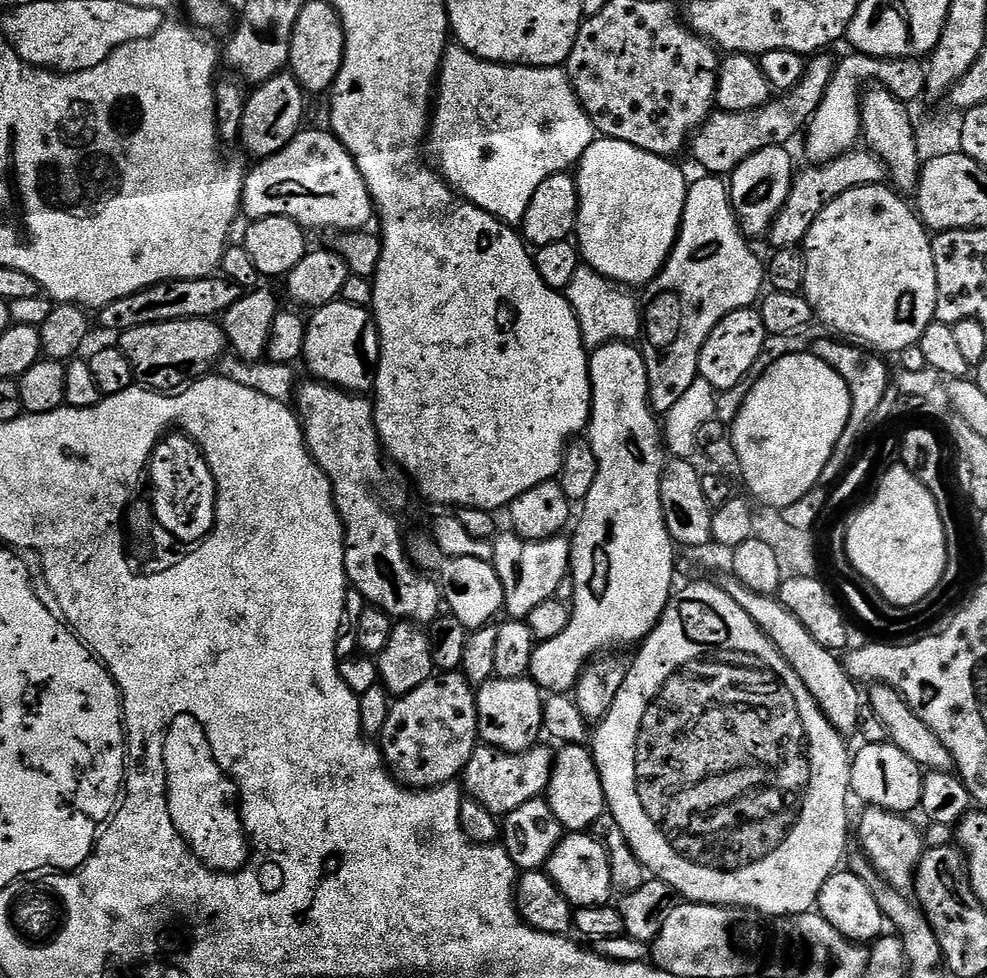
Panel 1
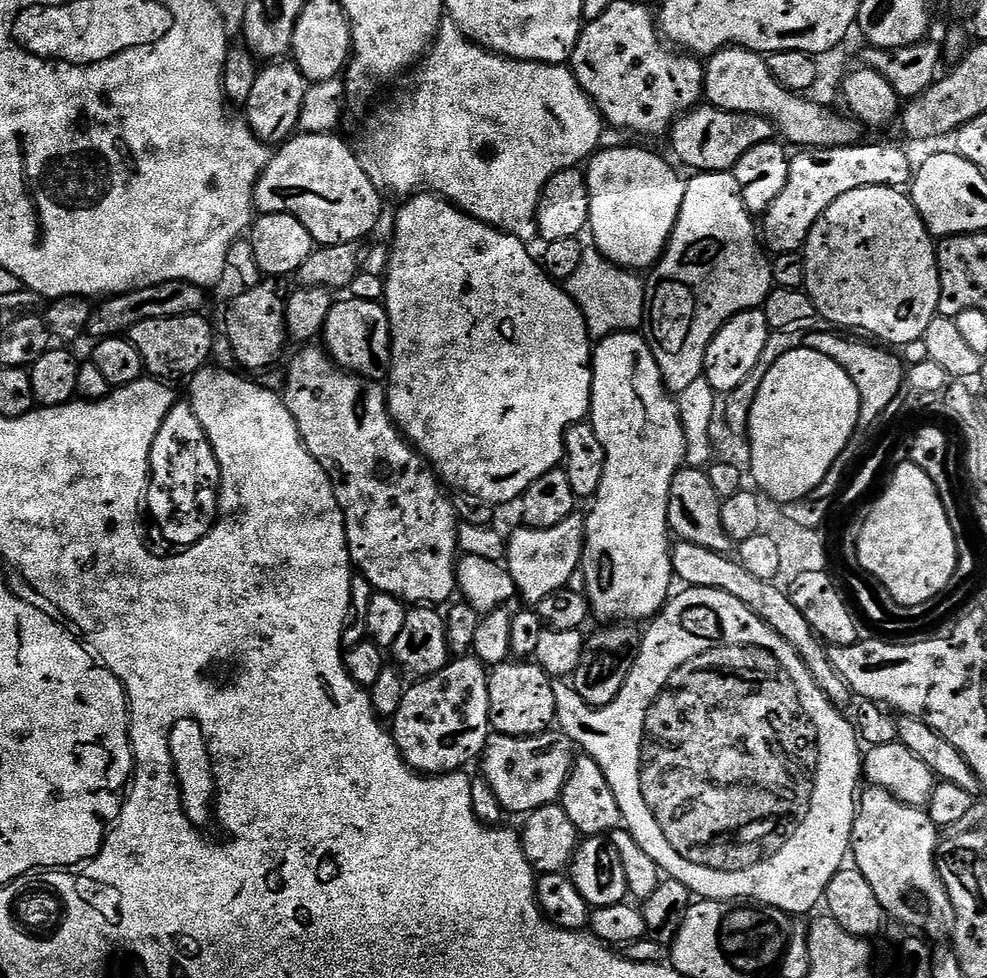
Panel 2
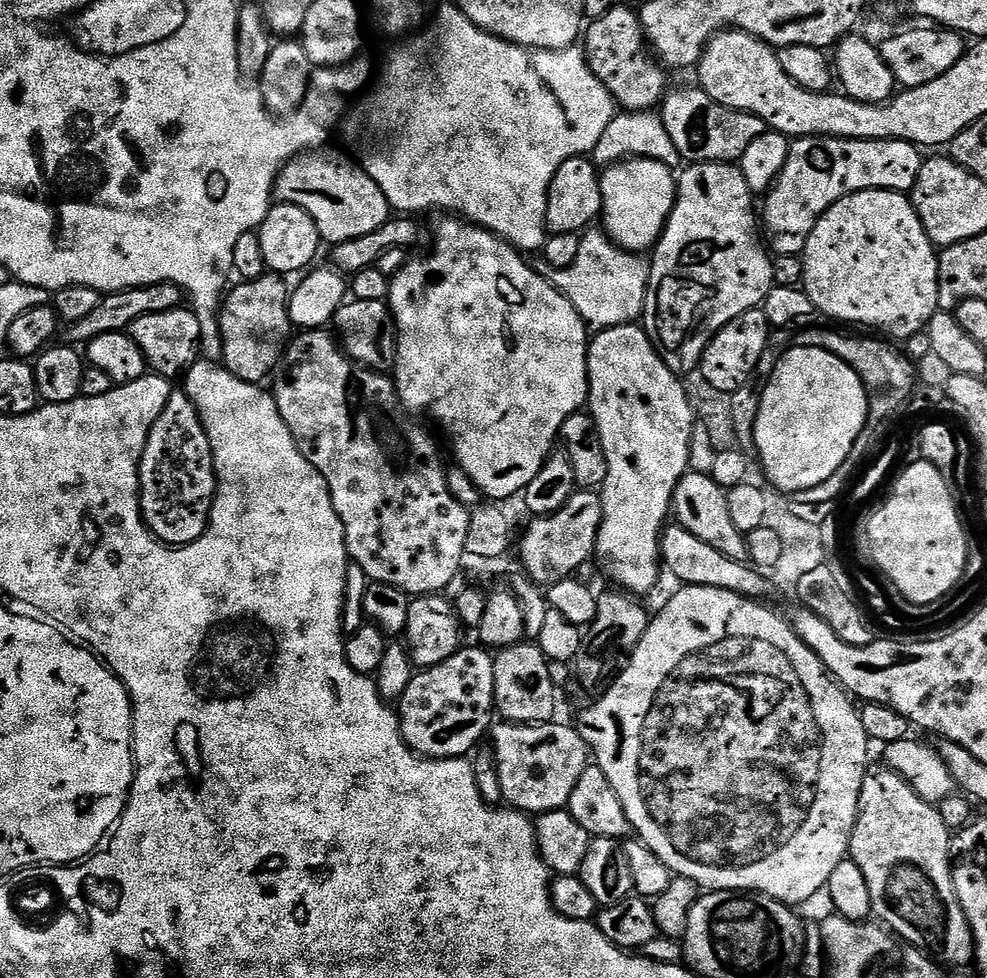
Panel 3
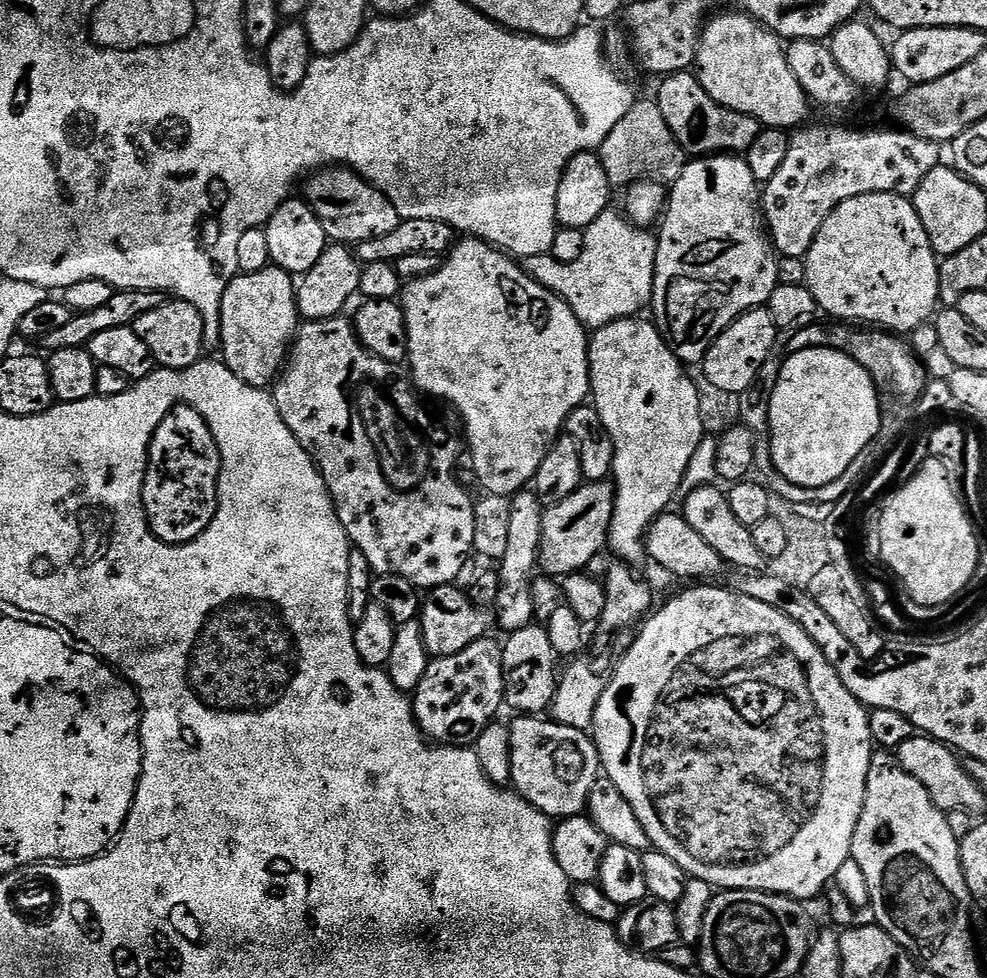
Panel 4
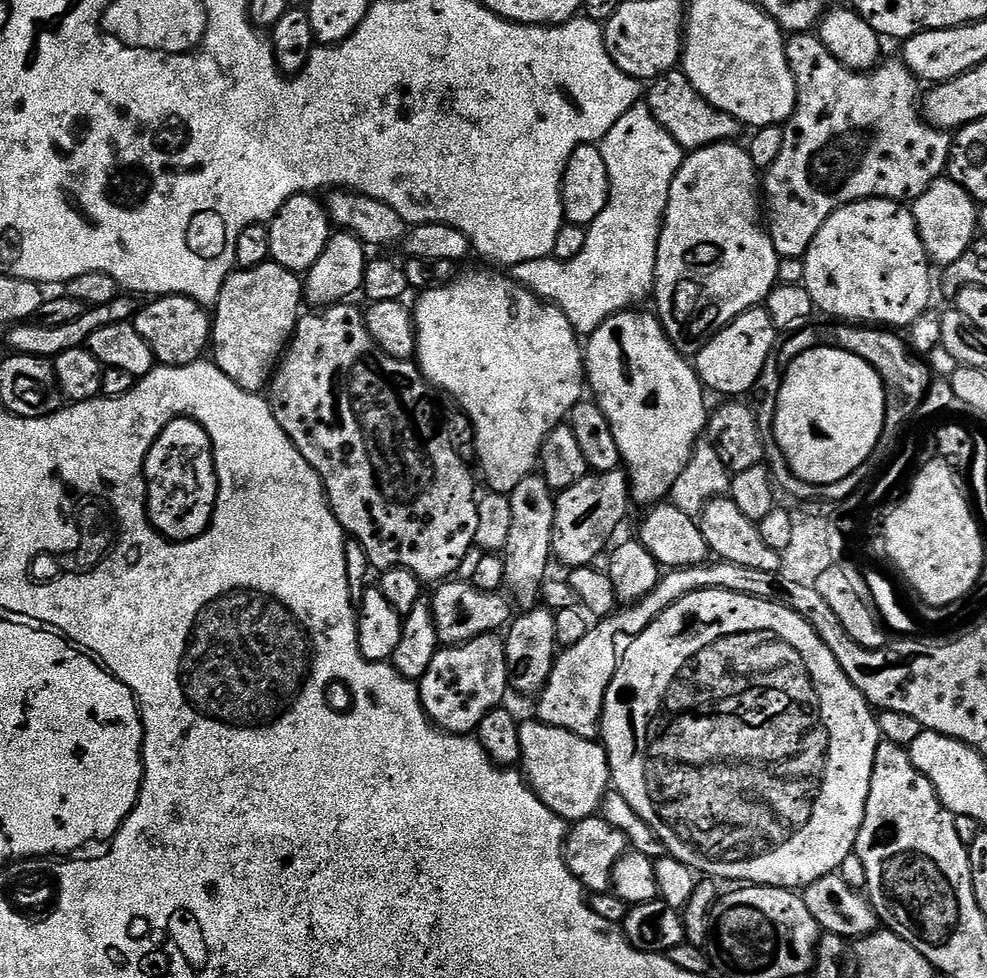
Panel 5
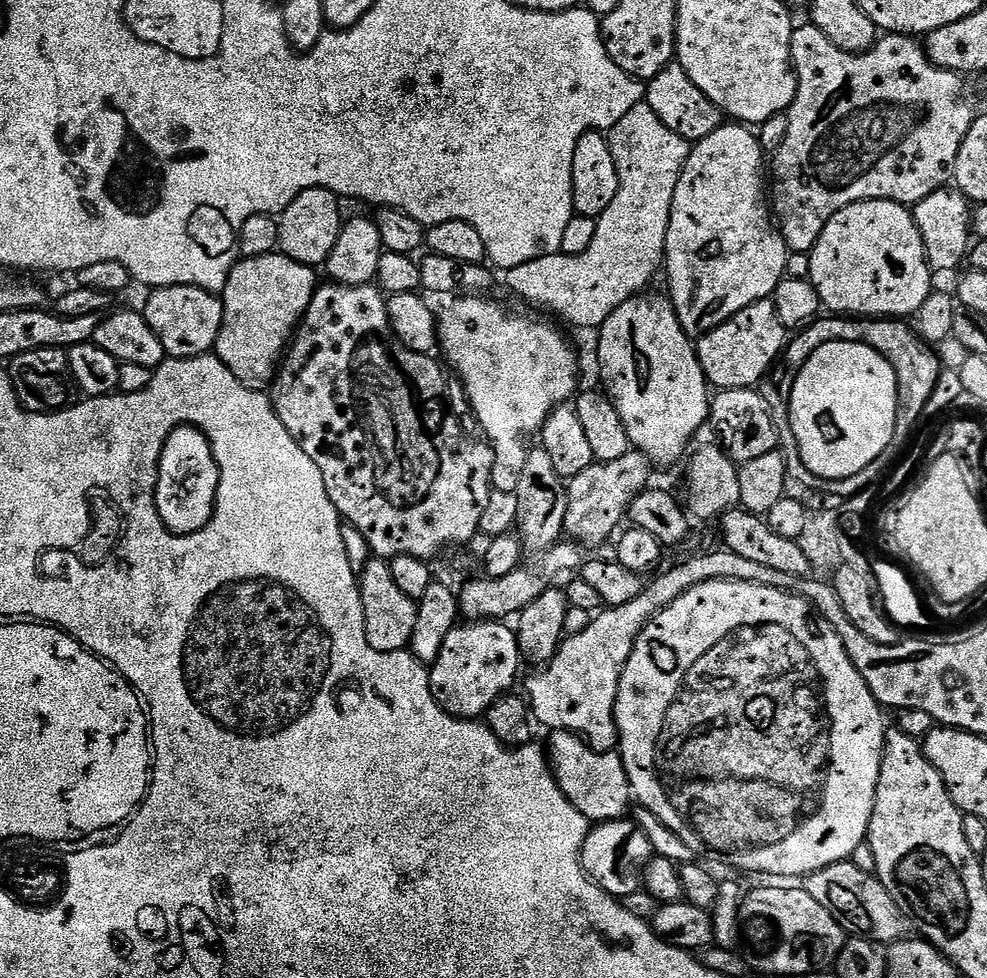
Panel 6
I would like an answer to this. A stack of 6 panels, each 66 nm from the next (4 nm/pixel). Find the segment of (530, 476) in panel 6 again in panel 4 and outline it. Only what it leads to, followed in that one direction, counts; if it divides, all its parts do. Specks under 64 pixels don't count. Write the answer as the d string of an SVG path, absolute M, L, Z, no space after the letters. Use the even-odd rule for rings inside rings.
M521 490L511 497L510 534L507 537L506 552L498 560L500 573L500 589L494 605L494 620L504 627L505 633L517 632L534 620L534 598L531 586L534 573L540 562L540 543L542 542L542 524L544 522L545 505L540 503L535 491Z

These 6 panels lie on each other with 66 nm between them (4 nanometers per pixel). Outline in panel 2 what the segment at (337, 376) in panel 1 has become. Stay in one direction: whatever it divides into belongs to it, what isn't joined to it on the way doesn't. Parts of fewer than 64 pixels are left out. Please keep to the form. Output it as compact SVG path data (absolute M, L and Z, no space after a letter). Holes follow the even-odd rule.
M351 298L343 299L337 299L333 303L330 314L324 323L322 333L322 347L324 351L345 372L353 372L356 376L365 376L368 380L377 382L387 381L388 371L392 365L392 335L390 334L390 322L388 321L388 315L383 303L362 302L361 300Z

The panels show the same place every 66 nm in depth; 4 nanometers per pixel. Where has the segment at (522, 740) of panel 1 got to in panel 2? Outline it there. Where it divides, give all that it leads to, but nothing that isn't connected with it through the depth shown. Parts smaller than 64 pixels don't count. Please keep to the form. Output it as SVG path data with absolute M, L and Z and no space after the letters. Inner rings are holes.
M505 662L488 673L490 714L488 722L493 733L501 736L537 736L557 723L554 694L556 684L535 662Z

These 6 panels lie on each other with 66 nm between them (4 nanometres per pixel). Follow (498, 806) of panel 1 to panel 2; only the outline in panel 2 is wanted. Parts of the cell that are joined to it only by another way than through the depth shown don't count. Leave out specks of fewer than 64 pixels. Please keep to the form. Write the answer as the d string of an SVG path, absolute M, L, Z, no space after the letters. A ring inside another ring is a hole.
M549 730L537 736L492 734L488 737L488 747L482 757L482 778L490 782L505 813L527 814L536 808L559 801L564 793L573 759L573 742L559 730Z

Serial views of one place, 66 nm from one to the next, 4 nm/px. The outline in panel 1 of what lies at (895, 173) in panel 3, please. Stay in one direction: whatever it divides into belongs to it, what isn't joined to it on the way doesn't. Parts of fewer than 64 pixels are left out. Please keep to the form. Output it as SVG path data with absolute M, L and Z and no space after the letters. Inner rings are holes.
M853 150L845 152L843 156L828 160L824 164L808 166L804 173L797 175L792 182L792 189L782 206L782 210L774 218L772 227L768 229L767 243L772 243L773 249L795 248L803 245L810 226L814 226L814 218L822 214L822 210L834 198L846 194L855 188L867 184L884 184L889 179L888 169L884 167L879 156L872 155L871 151Z

